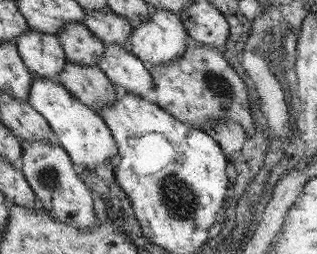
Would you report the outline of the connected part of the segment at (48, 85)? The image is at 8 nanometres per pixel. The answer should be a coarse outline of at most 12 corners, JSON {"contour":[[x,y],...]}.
{"contour":[[32,73],[28,103],[82,173],[116,155],[104,119]]}

